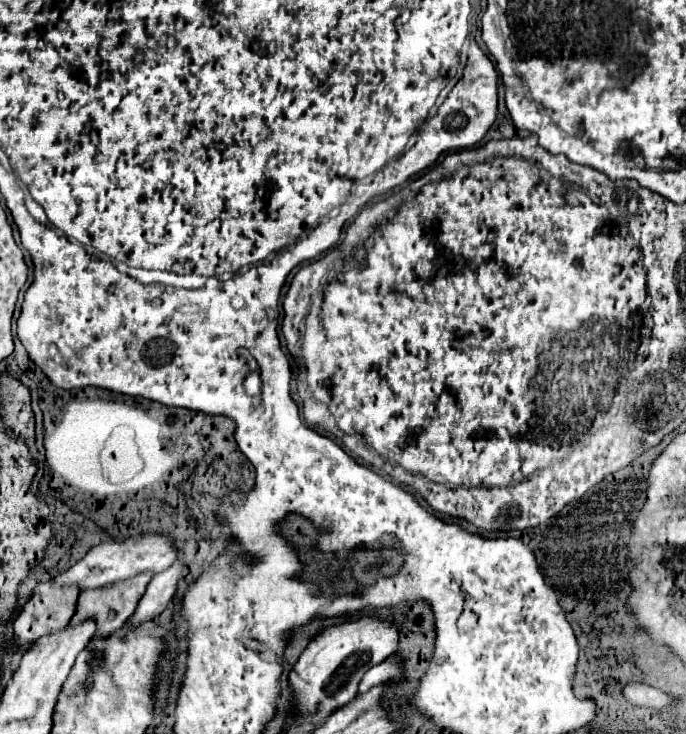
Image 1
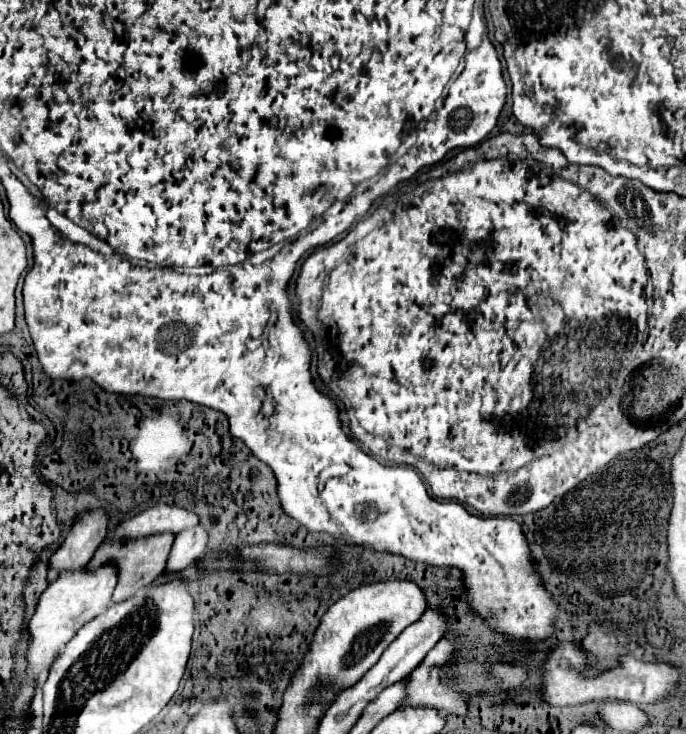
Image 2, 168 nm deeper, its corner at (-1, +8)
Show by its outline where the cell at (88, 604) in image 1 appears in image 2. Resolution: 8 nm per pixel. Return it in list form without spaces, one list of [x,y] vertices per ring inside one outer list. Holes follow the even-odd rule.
[[[155,535],[153,539],[141,539],[141,543],[125,543],[125,547],[113,547],[109,543],[103,543],[95,551],[95,555],[87,567],[89,567],[89,571],[93,571],[101,565],[113,565],[117,569],[119,581],[117,581],[117,587],[113,591],[113,601],[119,603],[119,601],[135,597],[135,593],[139,593],[141,589],[155,583],[155,579],[165,569],[165,559],[169,555],[173,539],[175,539],[173,535]]]

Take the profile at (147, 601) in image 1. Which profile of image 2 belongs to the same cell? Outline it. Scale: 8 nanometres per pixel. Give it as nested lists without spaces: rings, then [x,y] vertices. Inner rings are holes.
[[[197,525],[193,531],[185,531],[185,535],[177,535],[163,573],[175,575],[177,571],[183,571],[195,565],[195,561],[205,551],[205,543],[207,543],[207,535],[201,525]]]

